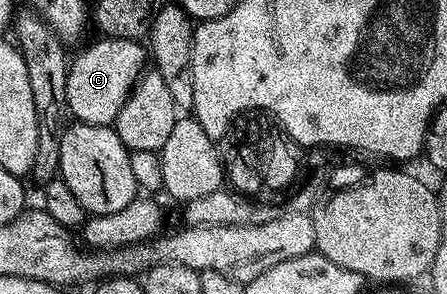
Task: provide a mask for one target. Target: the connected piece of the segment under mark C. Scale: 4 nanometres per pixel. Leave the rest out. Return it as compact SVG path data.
M102 36L97 40L99 42L80 51L75 58L73 55L69 63L66 108L79 122L110 126L118 119L120 108L124 108L131 90L142 77L148 62L148 50L141 41L132 38Z

